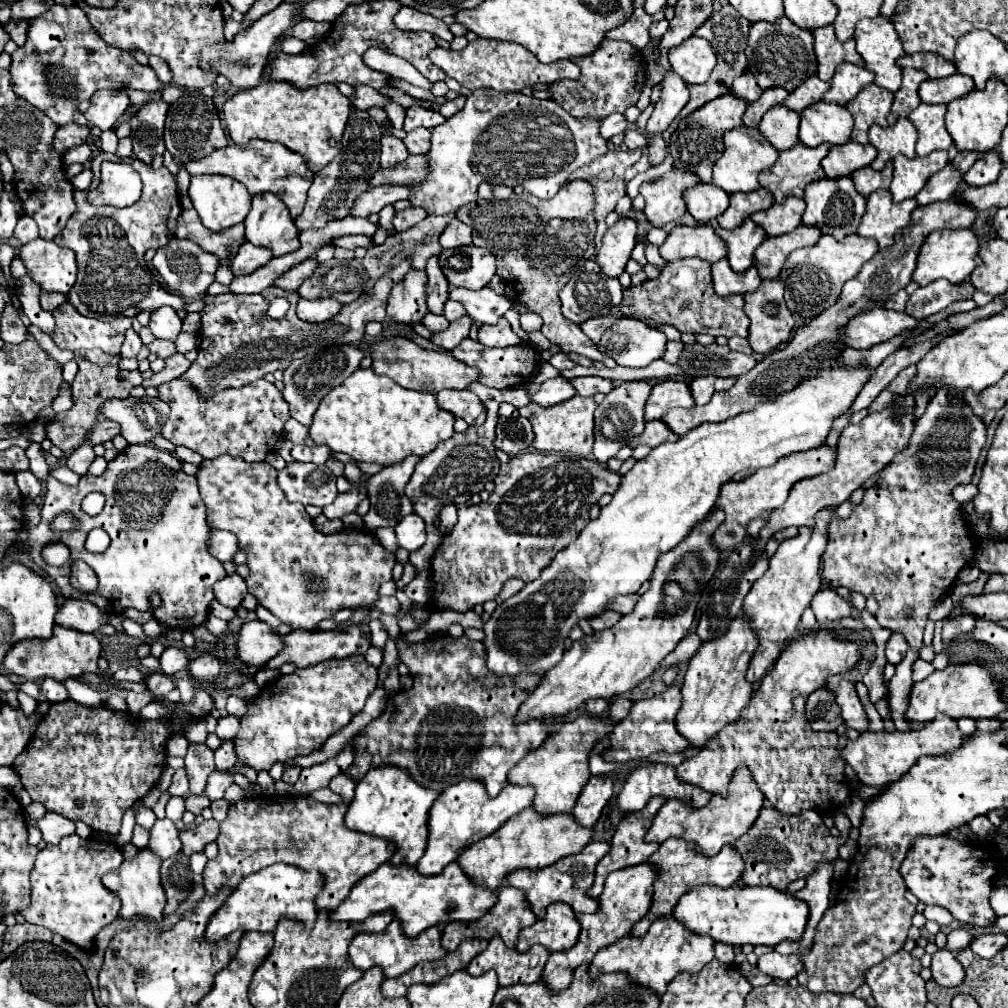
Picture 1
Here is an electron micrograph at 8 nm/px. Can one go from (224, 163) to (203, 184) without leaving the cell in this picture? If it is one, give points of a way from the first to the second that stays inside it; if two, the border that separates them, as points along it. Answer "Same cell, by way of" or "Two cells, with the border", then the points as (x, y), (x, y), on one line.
Two cells, with the border (191, 176), (203, 174), (228, 175), (228, 177), (233, 177), (237, 182), (244, 185), (248, 189), (249, 194), (253, 196)

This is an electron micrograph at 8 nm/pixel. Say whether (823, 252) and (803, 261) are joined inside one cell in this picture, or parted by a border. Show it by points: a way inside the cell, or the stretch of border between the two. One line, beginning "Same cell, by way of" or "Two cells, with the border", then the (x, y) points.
Same cell, by way of (813, 258)

